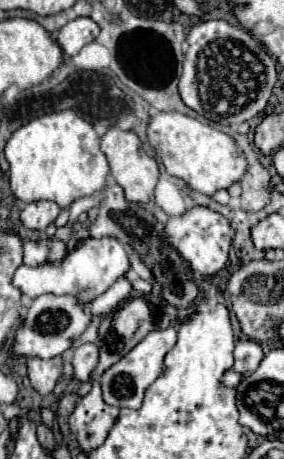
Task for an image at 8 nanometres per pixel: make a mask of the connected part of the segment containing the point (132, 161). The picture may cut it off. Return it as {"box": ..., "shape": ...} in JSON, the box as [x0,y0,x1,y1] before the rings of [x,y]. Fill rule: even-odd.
{"box":[100,126,158,202],"shape":[[[114,126],[100,138],[100,144],[102,144],[102,152],[106,154],[106,158],[110,162],[112,178],[116,180],[116,184],[120,184],[124,188],[126,198],[130,202],[148,202],[154,192],[156,180],[158,180],[158,164],[152,156],[148,156],[144,152],[140,138],[134,132],[126,132],[126,130],[120,130]]]}

